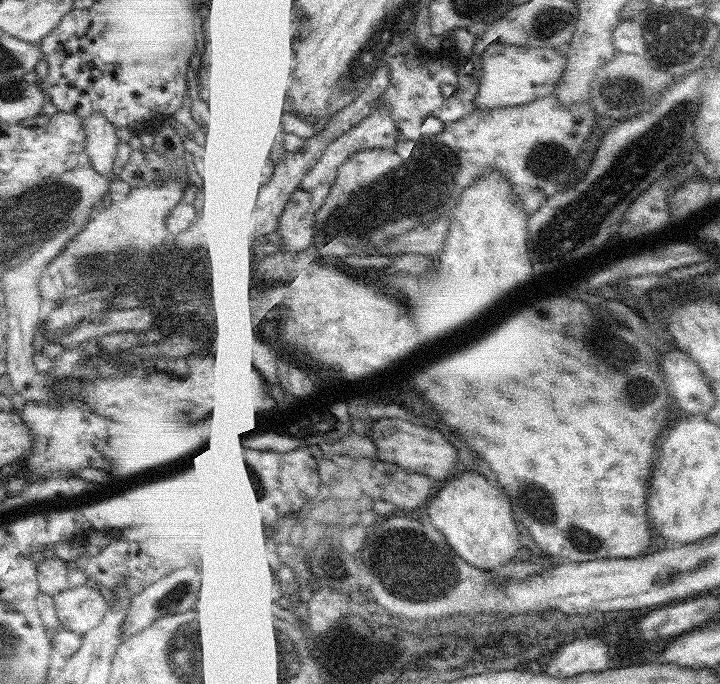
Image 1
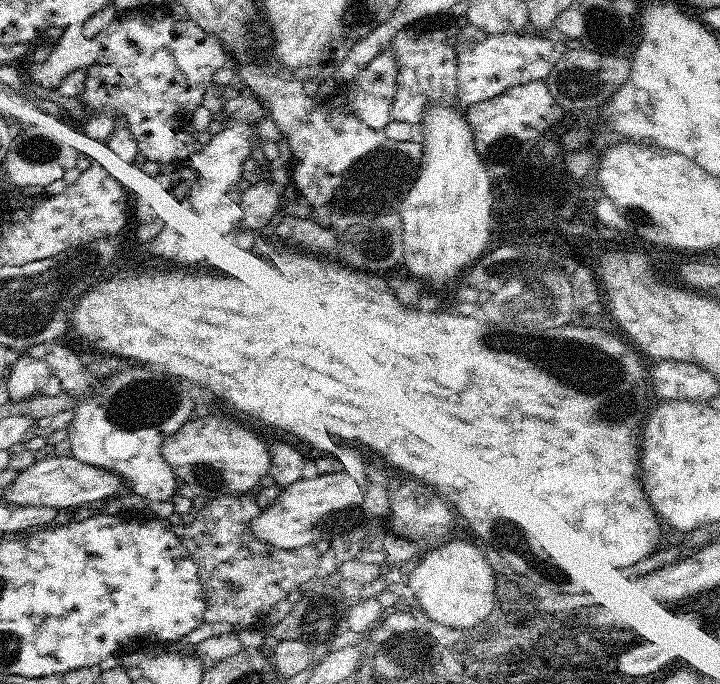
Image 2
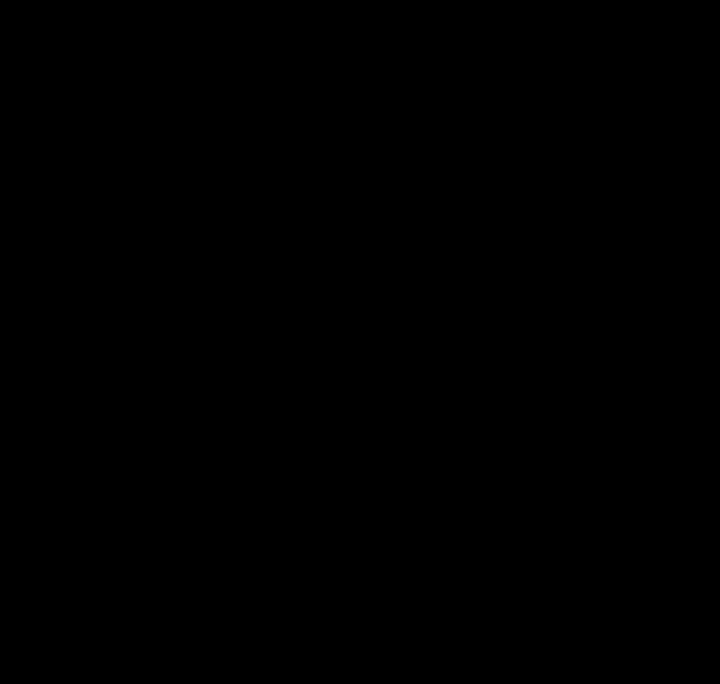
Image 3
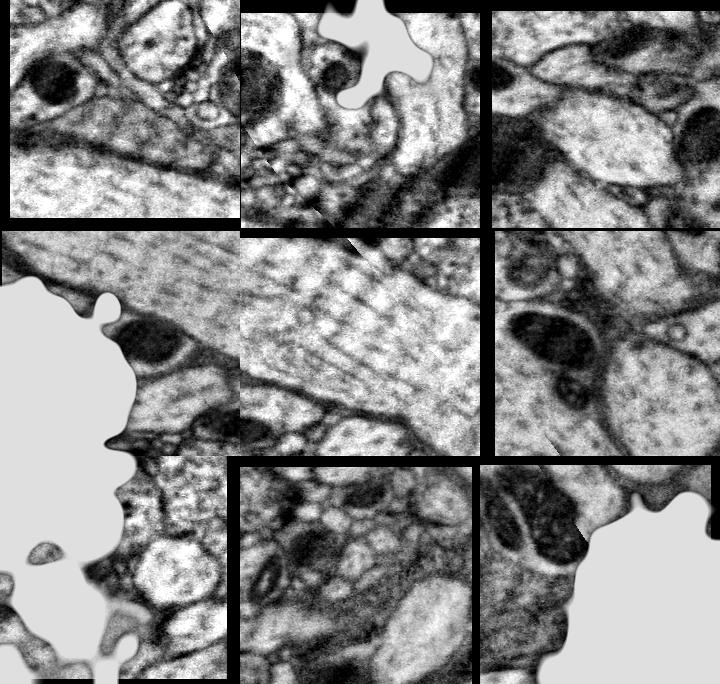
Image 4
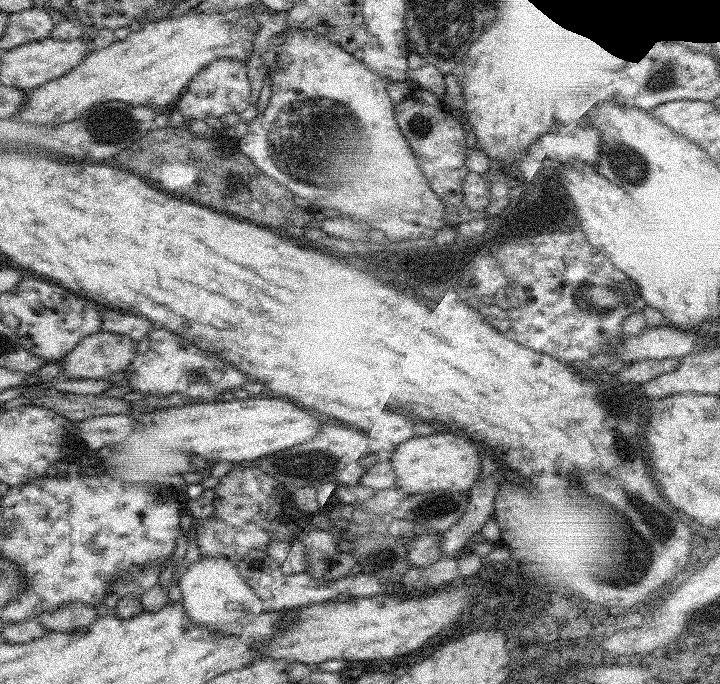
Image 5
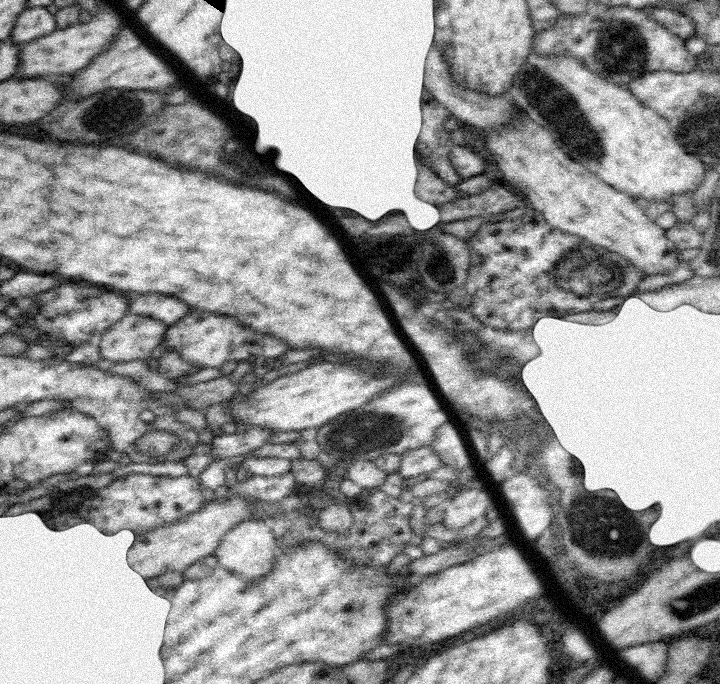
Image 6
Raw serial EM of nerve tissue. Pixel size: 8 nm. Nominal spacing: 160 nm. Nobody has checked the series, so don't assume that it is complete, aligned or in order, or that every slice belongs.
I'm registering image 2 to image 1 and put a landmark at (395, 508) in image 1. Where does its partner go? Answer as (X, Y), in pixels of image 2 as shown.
(391, 595)

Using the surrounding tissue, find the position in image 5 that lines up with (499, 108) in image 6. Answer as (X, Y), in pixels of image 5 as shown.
(523, 139)

